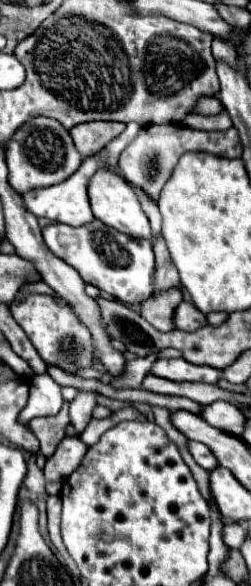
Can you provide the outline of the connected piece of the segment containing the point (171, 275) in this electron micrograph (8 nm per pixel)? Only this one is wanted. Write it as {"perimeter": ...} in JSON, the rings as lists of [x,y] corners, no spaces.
{"perimeter":[[[162,234],[156,236],[154,240],[154,254],[156,254],[156,290],[162,290],[162,288],[170,288],[170,286],[176,286],[180,282],[178,278],[178,270],[170,258],[170,252],[168,252],[168,246],[166,246],[166,240],[162,238]]]}

